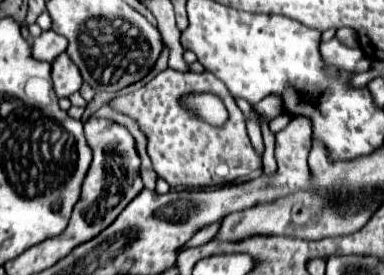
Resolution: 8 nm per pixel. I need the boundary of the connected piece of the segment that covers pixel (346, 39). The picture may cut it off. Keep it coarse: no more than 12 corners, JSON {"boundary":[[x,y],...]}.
{"boundary":[[338,28],[336,38],[342,44],[356,48],[356,32],[350,28]]}

